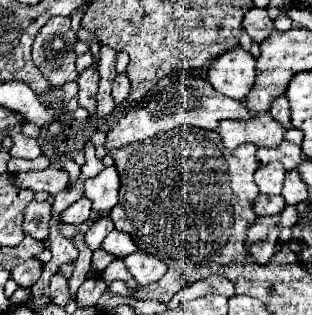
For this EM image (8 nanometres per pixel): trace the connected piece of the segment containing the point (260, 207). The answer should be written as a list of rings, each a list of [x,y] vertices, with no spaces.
[[[257,195],[253,199],[253,211],[257,215],[277,215],[285,209],[285,201],[281,195],[273,195],[273,197],[265,197],[265,195]]]

